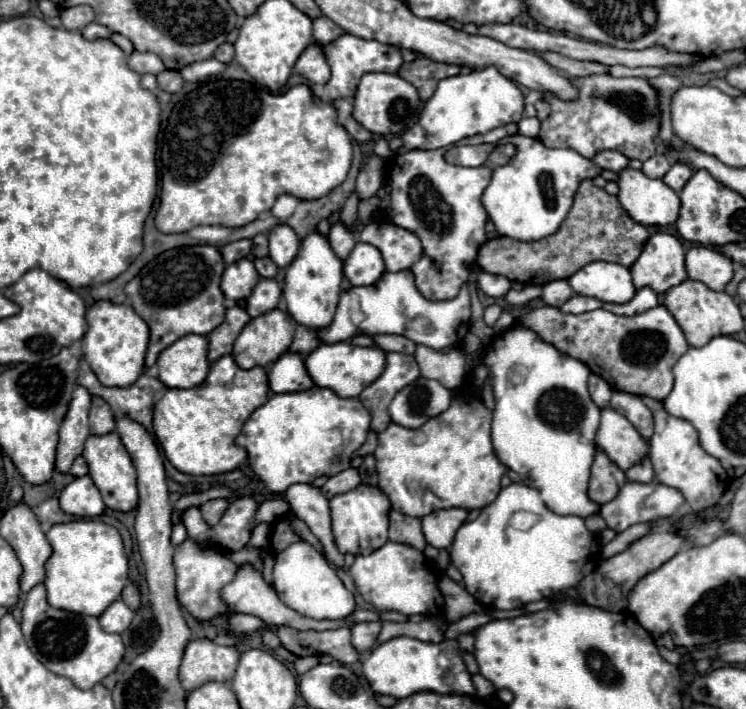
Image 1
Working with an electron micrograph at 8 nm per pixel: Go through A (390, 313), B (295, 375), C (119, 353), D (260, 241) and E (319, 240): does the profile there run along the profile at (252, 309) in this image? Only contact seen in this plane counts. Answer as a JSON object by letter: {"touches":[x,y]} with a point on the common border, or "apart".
{"A":"apart","B":"apart","C":"apart","D":"apart","E":{"touches":[281,292]}}

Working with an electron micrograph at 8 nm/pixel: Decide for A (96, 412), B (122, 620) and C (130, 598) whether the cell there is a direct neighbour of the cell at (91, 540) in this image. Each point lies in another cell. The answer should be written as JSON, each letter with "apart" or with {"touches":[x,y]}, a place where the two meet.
{"A":"apart","B":{"touches":[107,605]},"C":{"touches":[122,588]}}

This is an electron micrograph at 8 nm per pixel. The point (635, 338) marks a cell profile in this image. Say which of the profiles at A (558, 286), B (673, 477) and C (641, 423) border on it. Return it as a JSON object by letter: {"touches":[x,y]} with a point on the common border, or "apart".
{"A":{"touches":[553,306]},"B":{"touches":[652,398]},"C":{"touches":[628,392]}}

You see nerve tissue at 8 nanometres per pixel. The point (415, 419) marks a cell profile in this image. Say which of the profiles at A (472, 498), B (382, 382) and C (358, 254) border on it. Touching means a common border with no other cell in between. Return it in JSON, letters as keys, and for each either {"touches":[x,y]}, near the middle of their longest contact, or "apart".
{"A":{"touches":[427,421]},"B":{"touches":[394,396]},"C":"apart"}

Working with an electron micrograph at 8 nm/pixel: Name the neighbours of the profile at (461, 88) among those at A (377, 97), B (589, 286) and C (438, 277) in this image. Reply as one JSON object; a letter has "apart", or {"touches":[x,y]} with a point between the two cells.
{"A":{"touches":[411,123]},"B":"apart","C":{"touches":[428,149]}}

